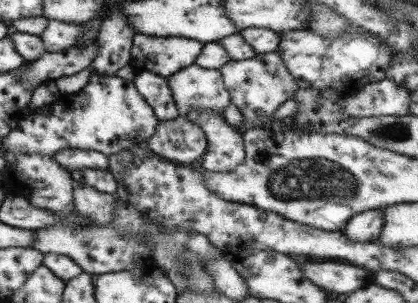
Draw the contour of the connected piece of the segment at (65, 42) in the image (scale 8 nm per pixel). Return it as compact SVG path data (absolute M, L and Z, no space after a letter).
M48 19L44 31L38 35L46 52L58 53L77 44L83 29L77 24L68 24Z

